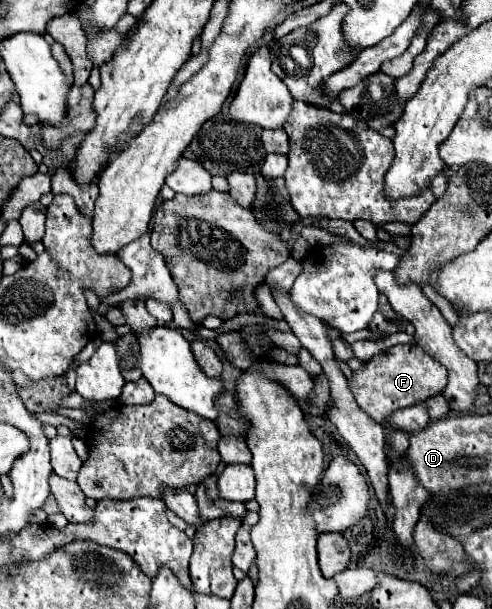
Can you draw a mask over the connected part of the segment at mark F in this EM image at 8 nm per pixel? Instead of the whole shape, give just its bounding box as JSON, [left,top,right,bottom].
[349,343,447,425]

